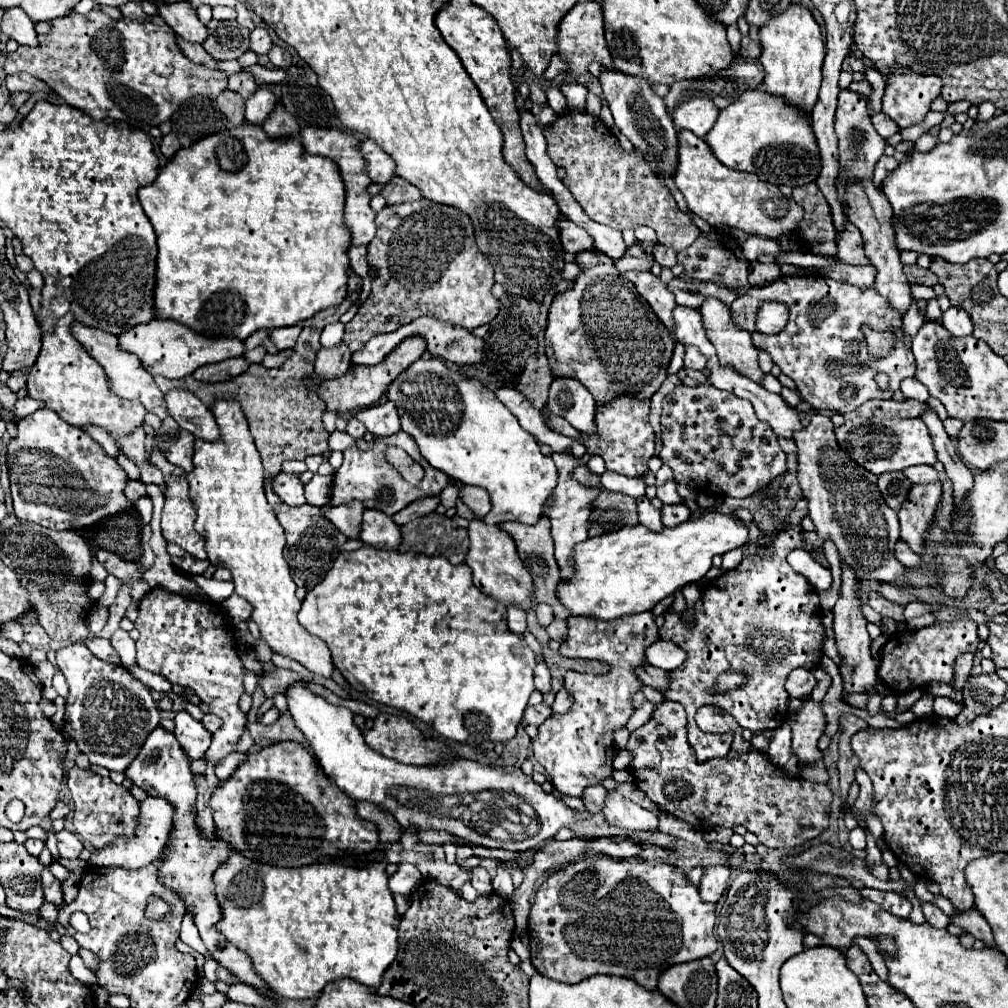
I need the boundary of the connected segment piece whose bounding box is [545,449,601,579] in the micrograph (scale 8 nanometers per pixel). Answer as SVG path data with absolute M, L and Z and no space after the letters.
M565 449L561 453L551 453L551 459L557 465L559 471L559 481L555 487L555 495L551 497L549 507L545 509L547 517L551 519L551 535L555 539L555 559L559 563L561 569L561 577L571 577L573 567L571 567L571 555L573 555L573 547L579 541L587 541L587 529L589 529L589 515L591 515L591 505L595 501L595 497L599 497L601 489L599 487L587 487L587 485L579 485L579 481L575 481L571 477L571 473L575 471L575 467L581 465L581 457L575 457L571 453L571 449Z

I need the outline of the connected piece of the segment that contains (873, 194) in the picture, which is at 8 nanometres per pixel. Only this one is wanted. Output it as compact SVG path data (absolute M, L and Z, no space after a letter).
M859 181L855 185L847 187L847 219L861 231L865 253L869 257L869 263L877 269L875 285L873 289L887 299L887 303L897 311L897 313L907 313L909 305L913 303L911 289L907 285L907 277L903 277L903 263L899 259L899 249L895 249L895 229L891 225L891 205L887 197L875 189L873 181Z

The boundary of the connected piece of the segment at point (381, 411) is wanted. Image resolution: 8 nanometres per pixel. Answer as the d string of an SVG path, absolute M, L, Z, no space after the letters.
M381 401L379 405L359 411L357 419L375 437L389 437L389 435L401 431L401 417L399 417L395 405L391 405L391 401Z

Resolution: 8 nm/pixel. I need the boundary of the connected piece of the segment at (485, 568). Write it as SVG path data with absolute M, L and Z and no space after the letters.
M471 519L469 521L469 551L467 551L467 565L473 569L473 583L487 595L495 597L503 605L521 605L523 609L529 609L533 605L533 583L529 571L523 567L519 561L515 541L511 541L509 533L501 529L501 525L487 525L481 519Z

